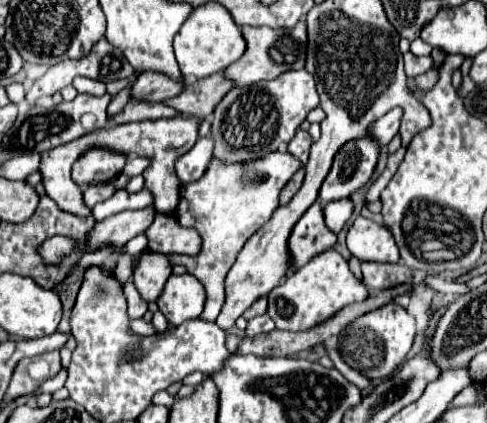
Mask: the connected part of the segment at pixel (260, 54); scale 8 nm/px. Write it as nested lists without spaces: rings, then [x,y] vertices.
[[[300,21],[294,29],[272,29],[272,27],[242,27],[246,39],[246,53],[234,65],[224,71],[224,77],[234,81],[234,87],[248,87],[258,81],[272,81],[278,75],[302,69],[306,59],[306,25]]]

